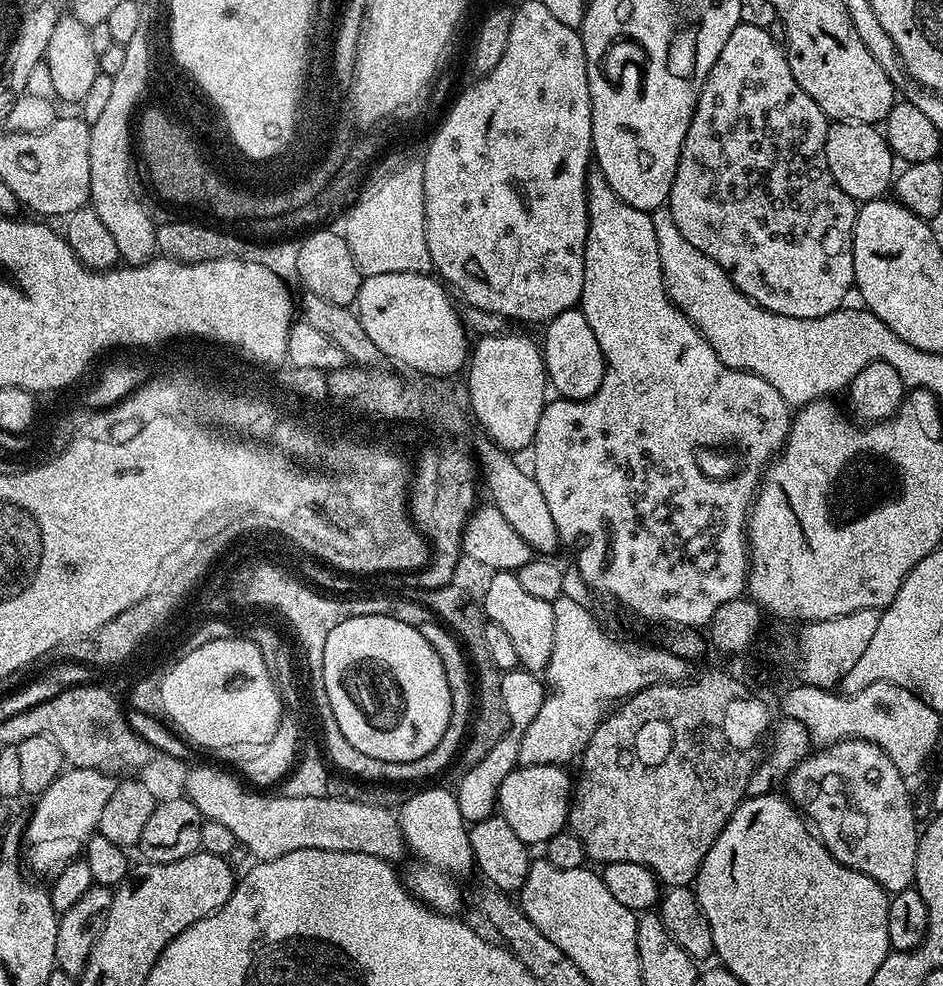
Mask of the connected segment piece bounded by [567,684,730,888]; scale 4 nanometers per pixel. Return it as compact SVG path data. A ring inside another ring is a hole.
M655 684L627 697L619 705L620 712L613 711L611 714L605 715L600 725L594 730L590 742L584 747L582 759L579 761L579 764L581 763L580 780L578 776L574 784L574 795L572 806L568 809L567 823L567 827L582 842L584 855L589 861L597 860L600 866L607 866L614 862L638 862L649 868L656 875L656 879L663 882L668 888L691 885L695 881L710 846L714 846L718 834L722 834L722 826L726 826L726 822L730 818L728 808L716 808L716 804L712 804L712 796L708 796L708 792L704 792L704 784L692 784L692 772L684 772L684 768L688 768L688 764L684 764L684 760L680 760L680 756L676 756L676 752L672 752L672 728L668 728L668 708L672 708L672 700L676 700L676 692L668 692L668 684Z

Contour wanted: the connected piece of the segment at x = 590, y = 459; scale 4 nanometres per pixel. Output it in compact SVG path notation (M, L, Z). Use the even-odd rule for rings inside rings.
M595 166L589 167L586 178L586 198L588 199L588 233L584 247L584 281L580 295L579 309L583 312L586 322L590 322L590 330L594 330L594 338L598 338L598 346L604 355L604 377L602 386L594 395L585 400L547 401L542 410L542 418L538 418L538 430L532 439L530 455L532 477L538 482L538 490L542 490L542 498L546 498L546 506L554 518L554 526L558 530L561 541L565 545L576 544L576 568L580 576L596 592L605 592L613 596L624 608L629 608L636 616L644 620L653 620L656 624L673 624L673 629L703 629L711 625L722 602L741 599L748 579L750 563L750 542L744 533L750 524L750 509L754 497L761 487L765 468L772 463L774 457L788 439L790 427L790 405L766 382L766 378L756 376L752 372L743 372L740 368L727 368L714 354L710 342L706 342L703 334L690 322L686 314L668 297L668 289L664 287L662 262L658 258L658 234L654 234L652 213L643 212L618 198L614 190L610 190L610 182Z

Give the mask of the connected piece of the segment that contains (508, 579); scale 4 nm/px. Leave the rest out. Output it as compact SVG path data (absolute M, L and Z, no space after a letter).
M493 571L489 576L492 577L489 578L488 585L484 588L484 596L482 595L485 617L491 623L502 626L502 630L506 630L506 634L510 634L510 642L514 642L514 650L518 650L520 663L527 671L536 674L539 673L539 668L540 671L547 669L550 662L550 650L554 650L554 610L551 603L542 598L533 598L512 572Z

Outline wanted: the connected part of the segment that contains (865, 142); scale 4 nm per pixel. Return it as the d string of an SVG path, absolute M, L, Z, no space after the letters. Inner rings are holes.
M856 120L836 122L829 127L826 138L826 166L838 186L850 199L863 202L878 200L894 184L894 157L883 131L875 124L860 124Z

